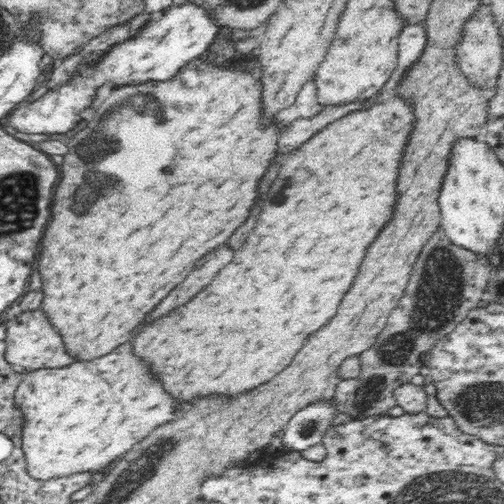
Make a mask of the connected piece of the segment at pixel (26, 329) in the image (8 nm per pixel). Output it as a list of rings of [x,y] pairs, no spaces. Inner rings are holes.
[[[38,308],[22,312],[13,319],[7,321],[6,327],[6,350],[5,359],[23,372],[35,371],[42,368],[62,368],[72,364],[74,360],[66,354],[64,342],[60,340],[60,335],[52,326],[45,315],[45,312]]]

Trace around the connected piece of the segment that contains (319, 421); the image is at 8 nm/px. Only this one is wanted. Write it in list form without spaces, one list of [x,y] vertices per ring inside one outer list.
[[[318,400],[302,408],[280,434],[286,450],[304,451],[322,444],[328,428],[333,427],[338,410],[333,400]]]

